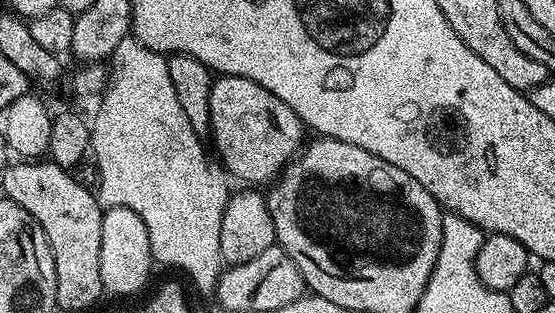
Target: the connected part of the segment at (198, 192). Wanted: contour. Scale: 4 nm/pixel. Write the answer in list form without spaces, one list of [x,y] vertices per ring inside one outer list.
[[[133,37],[116,45],[108,67],[112,78],[100,96],[102,104],[90,128],[90,151],[98,166],[96,194],[103,208],[127,207],[132,209],[132,213],[140,213],[140,221],[144,221],[148,229],[155,264],[175,267],[183,271],[200,290],[213,292],[216,287],[214,259],[216,263],[220,221],[224,217],[232,187],[226,184],[227,172],[213,158],[210,160],[206,156],[198,140],[201,139],[199,132],[188,125],[188,117],[184,117],[184,109],[180,109],[180,101],[176,101],[176,89],[172,89],[172,77],[168,77],[166,61],[167,56],[148,49]]]

